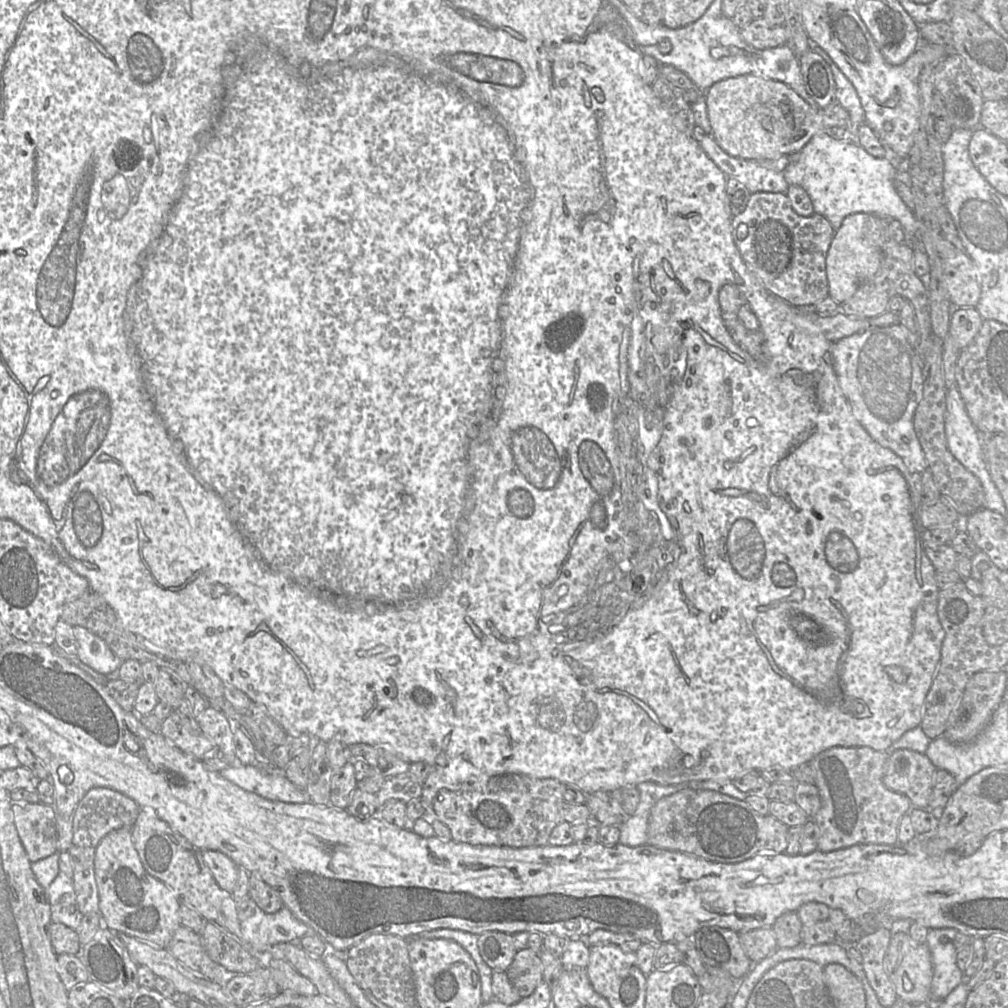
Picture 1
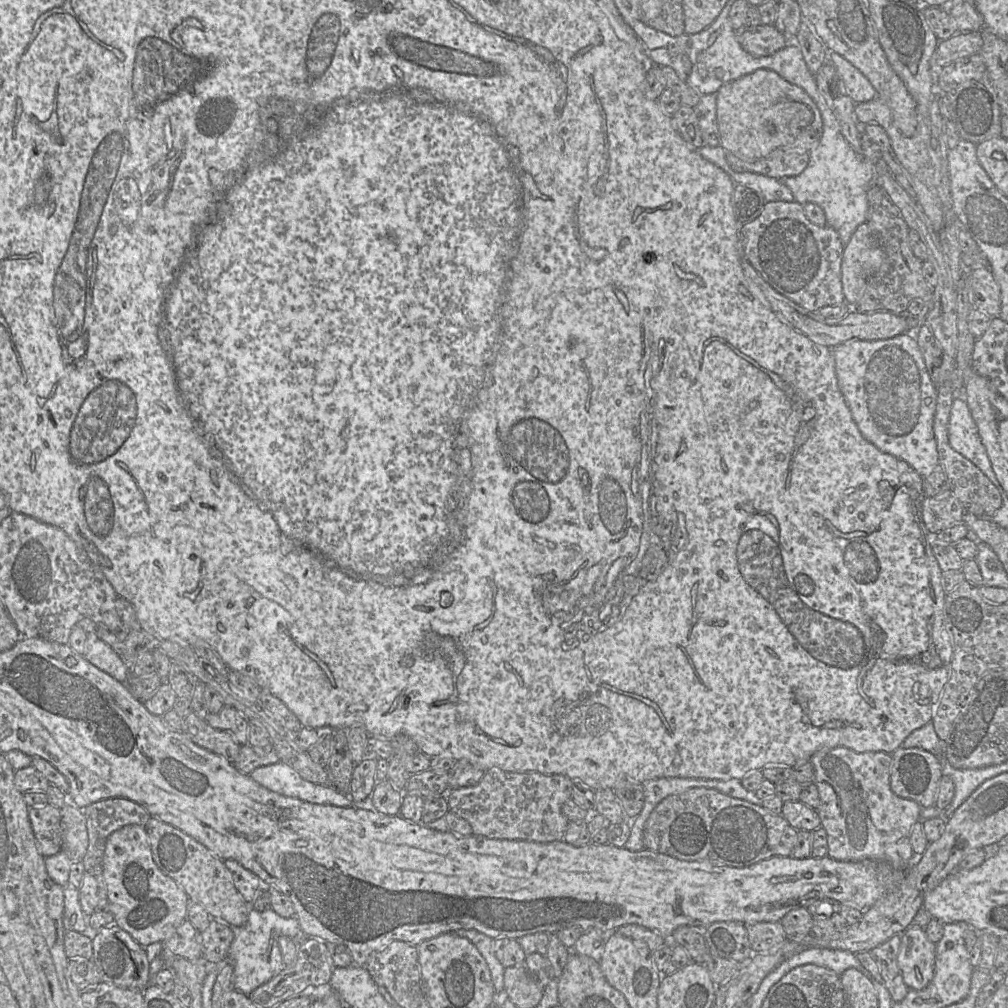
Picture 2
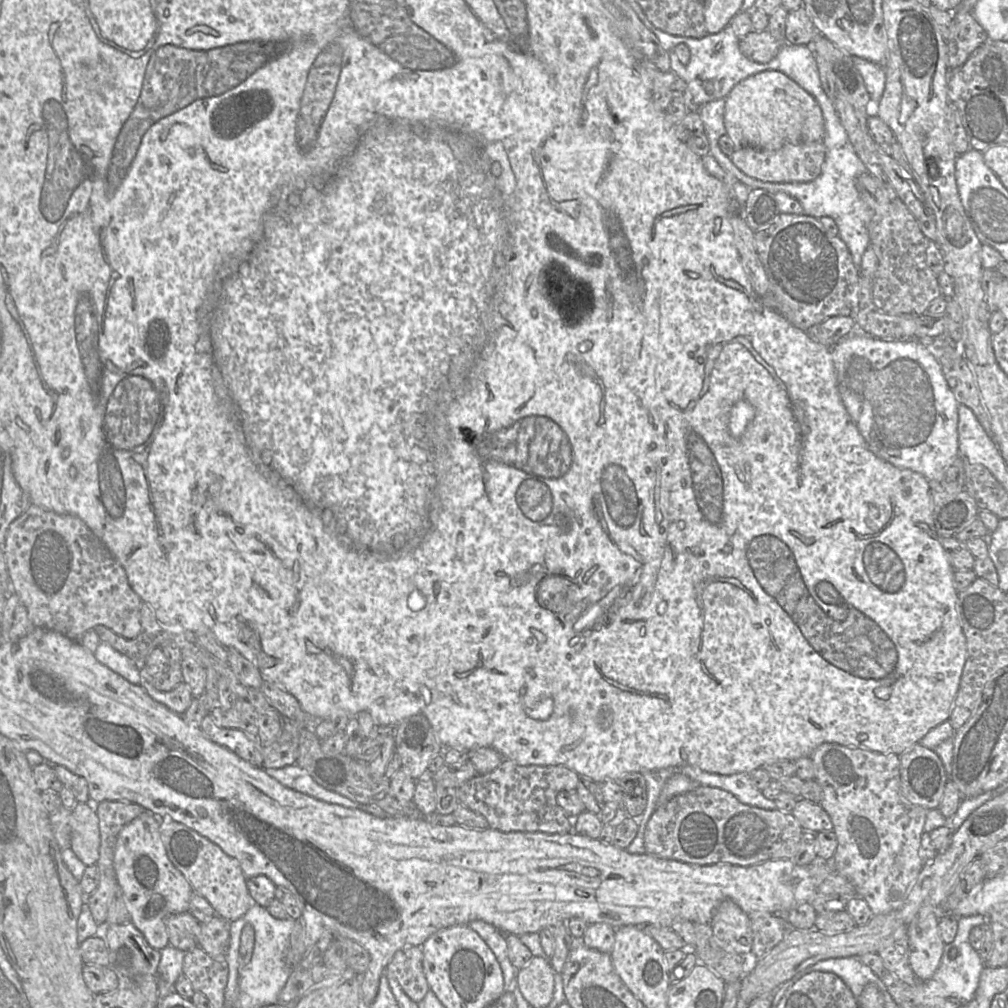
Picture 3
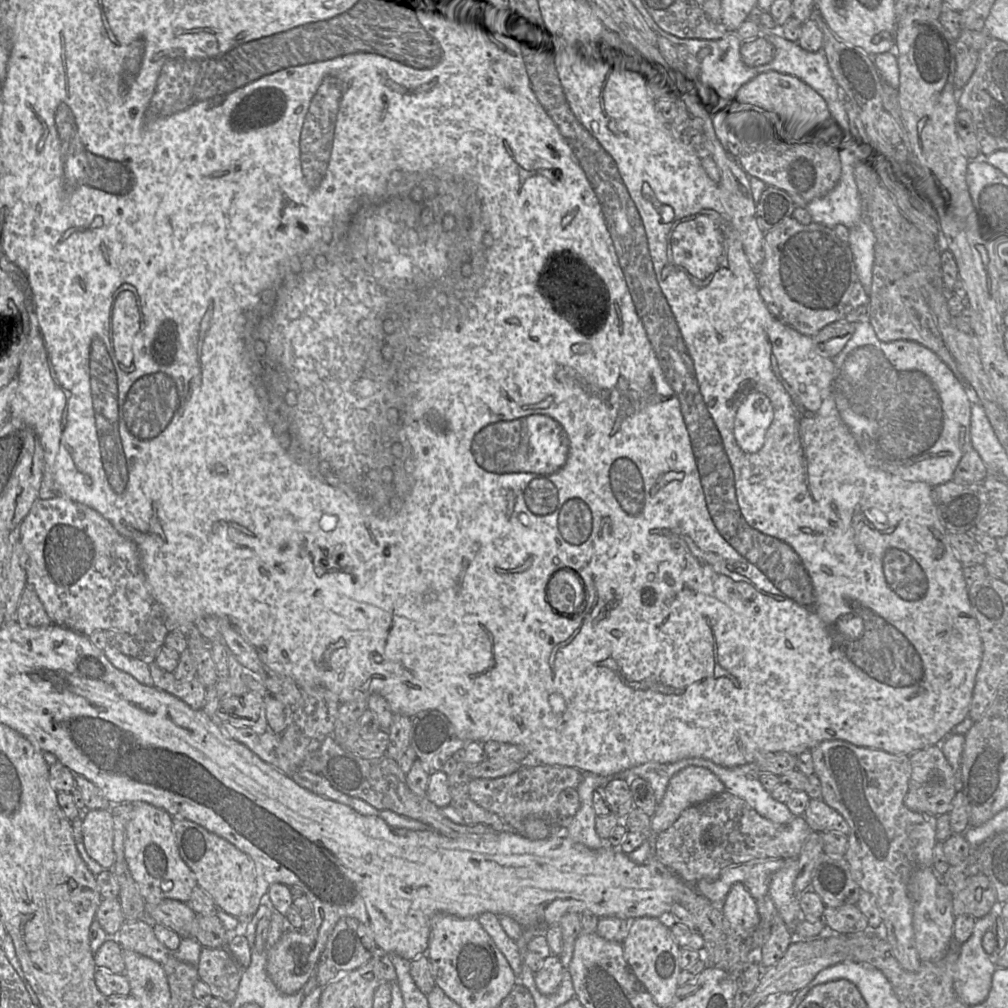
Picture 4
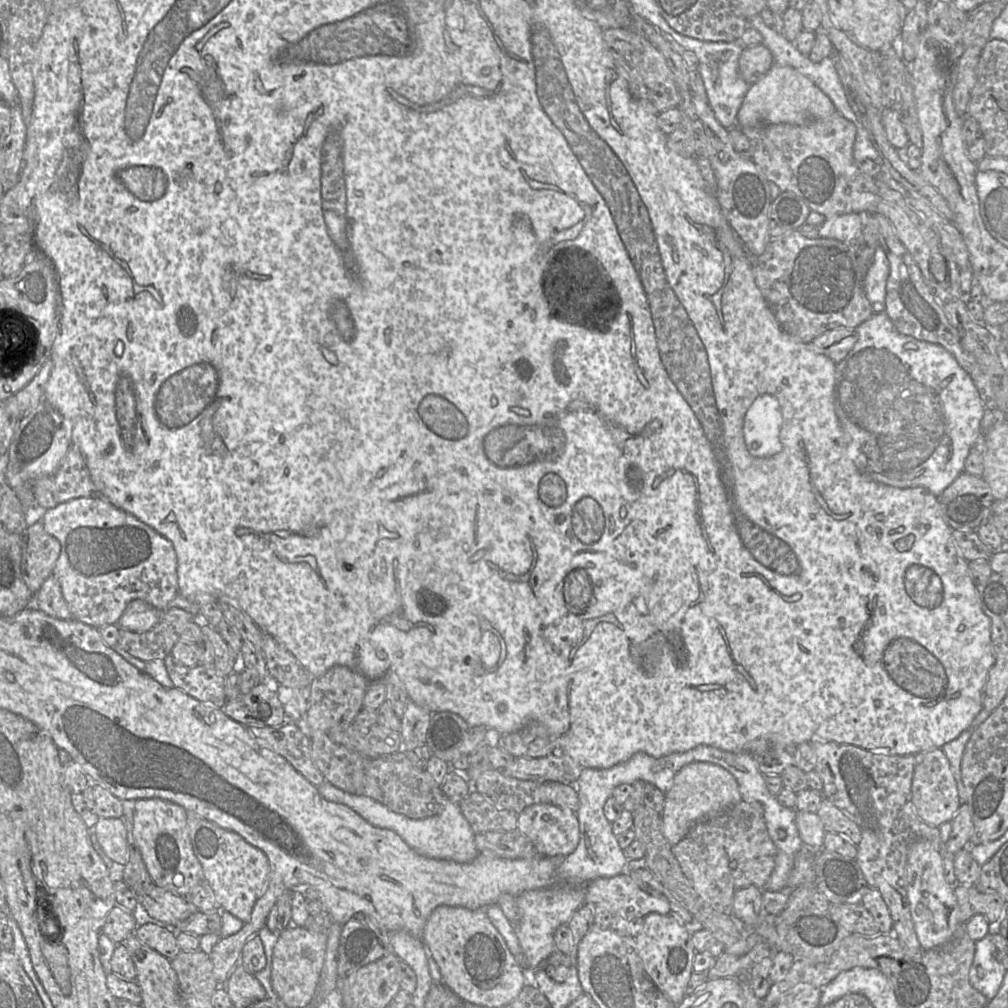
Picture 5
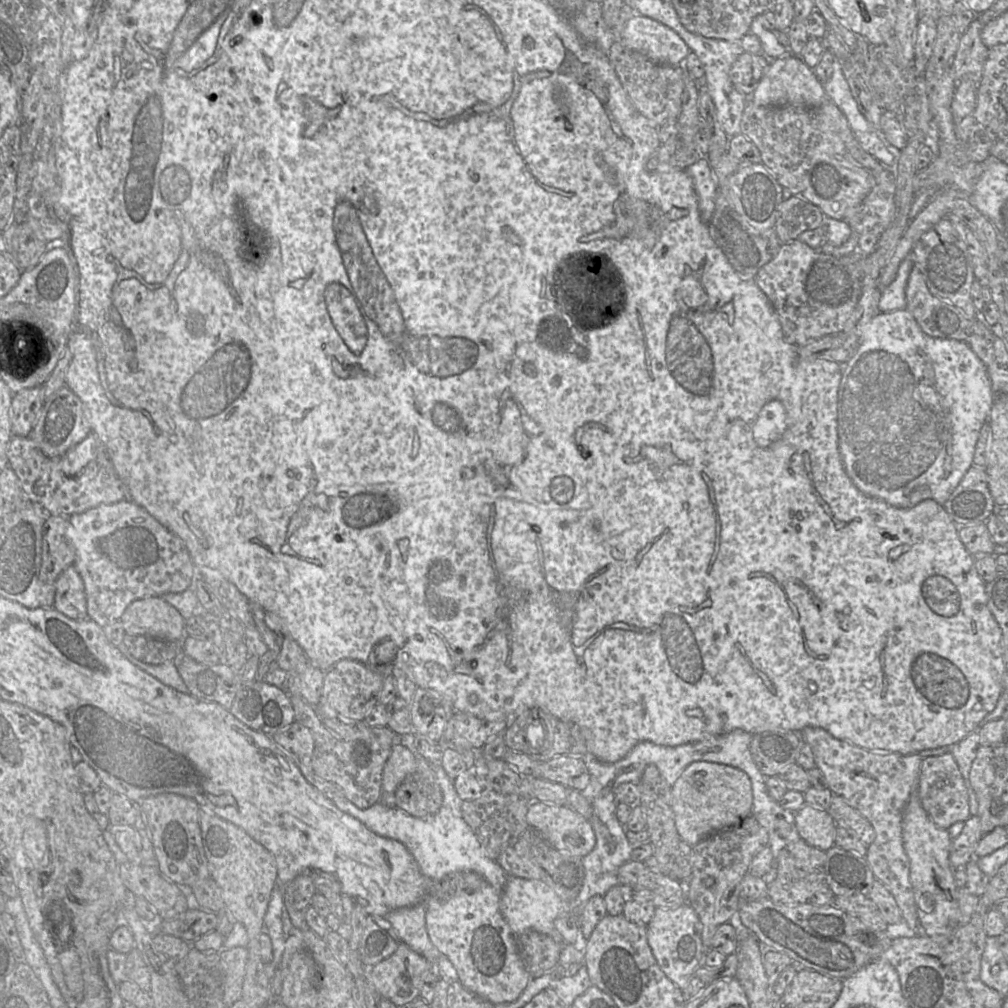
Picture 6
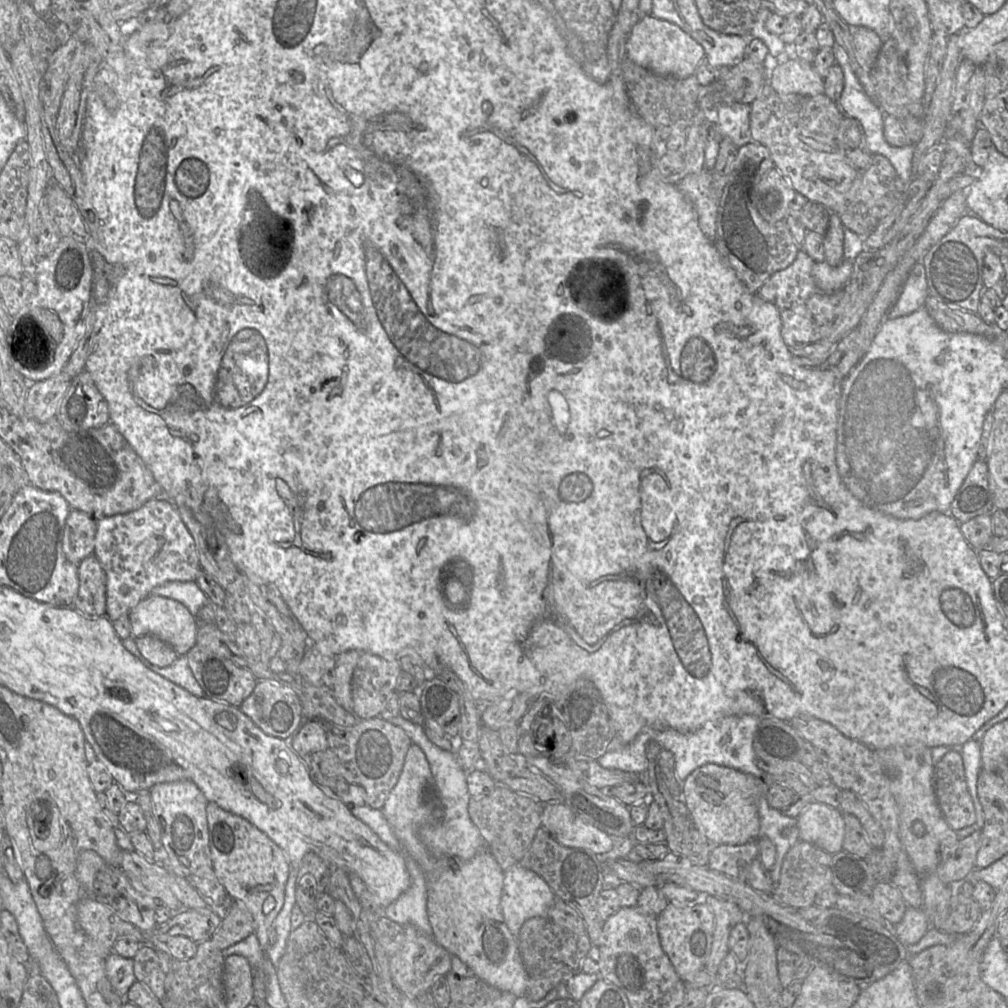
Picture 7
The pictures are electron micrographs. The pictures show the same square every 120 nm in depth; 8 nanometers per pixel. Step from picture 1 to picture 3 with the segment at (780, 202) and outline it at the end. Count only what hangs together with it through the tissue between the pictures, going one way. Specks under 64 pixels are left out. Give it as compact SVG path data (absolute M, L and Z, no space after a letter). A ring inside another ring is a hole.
M781 213L767 229L754 233L755 247L769 282L769 293L761 297L769 308L783 315L790 323L806 332L830 317L853 317L858 310L860 273L839 236L828 233L818 219L806 214Z

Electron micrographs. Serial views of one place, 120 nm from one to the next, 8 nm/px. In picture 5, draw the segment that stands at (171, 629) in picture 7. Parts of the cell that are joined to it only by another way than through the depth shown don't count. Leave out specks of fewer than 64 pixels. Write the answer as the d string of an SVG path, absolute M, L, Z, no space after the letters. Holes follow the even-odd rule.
M134 600L128 604L117 625L134 632L147 632L157 625L162 612L143 600Z

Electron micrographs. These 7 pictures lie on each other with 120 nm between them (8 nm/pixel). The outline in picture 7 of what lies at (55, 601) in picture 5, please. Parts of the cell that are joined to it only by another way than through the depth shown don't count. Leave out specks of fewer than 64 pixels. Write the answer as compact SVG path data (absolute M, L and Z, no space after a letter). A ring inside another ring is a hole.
M93 554L78 564L79 591L72 604L86 616L104 616L106 612L106 574Z

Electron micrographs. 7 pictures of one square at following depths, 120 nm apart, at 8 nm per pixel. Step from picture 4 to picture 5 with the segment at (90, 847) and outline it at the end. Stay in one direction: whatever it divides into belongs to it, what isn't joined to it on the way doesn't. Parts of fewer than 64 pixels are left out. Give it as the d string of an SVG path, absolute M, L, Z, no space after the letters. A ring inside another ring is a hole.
M99 818L93 828L98 844L112 861L126 865L129 860L127 829L122 818Z

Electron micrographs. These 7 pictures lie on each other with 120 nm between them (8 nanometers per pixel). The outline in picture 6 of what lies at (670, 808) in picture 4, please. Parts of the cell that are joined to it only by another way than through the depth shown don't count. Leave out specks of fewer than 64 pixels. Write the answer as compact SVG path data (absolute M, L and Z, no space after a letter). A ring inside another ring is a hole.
M693 762L671 786L671 807L677 831L692 847L714 833L740 824L751 815L752 806L752 785L748 775L724 764Z

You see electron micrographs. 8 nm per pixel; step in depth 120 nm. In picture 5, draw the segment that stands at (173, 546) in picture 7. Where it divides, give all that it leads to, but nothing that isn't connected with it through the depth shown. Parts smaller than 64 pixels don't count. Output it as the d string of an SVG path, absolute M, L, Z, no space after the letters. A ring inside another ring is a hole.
M79 497L61 503L47 509L42 523L46 532L54 536L61 545L52 576L61 586L72 619L101 629L106 625L117 624L128 604L134 600L143 600L164 610L178 595L178 563L173 544L155 529L104 497Z

